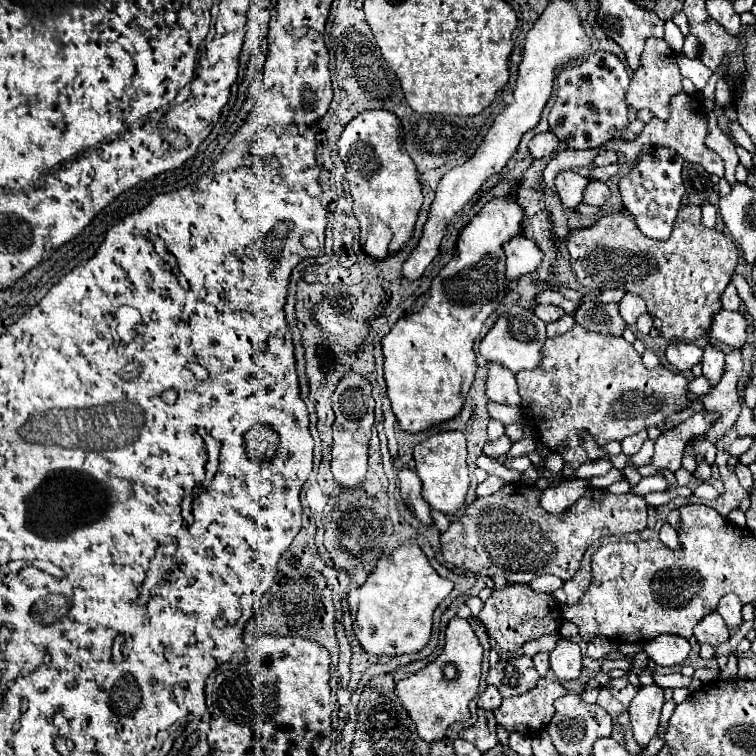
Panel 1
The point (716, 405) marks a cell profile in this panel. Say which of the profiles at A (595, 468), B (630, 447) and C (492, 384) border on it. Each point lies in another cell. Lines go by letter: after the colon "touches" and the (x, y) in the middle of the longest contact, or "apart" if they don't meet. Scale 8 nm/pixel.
A: touches (578, 466)
B: touches (633, 433)
C: touches (518, 389)

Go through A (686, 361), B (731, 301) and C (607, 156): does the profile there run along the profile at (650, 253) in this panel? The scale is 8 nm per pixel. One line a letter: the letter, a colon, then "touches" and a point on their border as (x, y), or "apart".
A: touches (681, 340)
B: touches (722, 293)
C: apart

